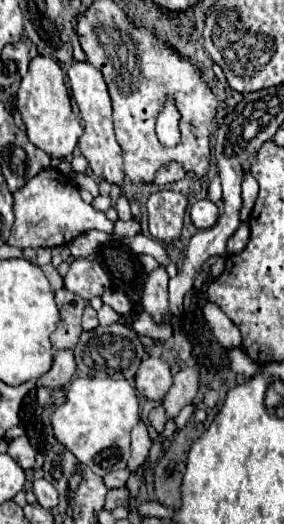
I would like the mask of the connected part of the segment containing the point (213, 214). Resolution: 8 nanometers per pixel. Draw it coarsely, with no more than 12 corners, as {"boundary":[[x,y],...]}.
{"boundary":[[211,200],[191,206],[191,220],[197,228],[211,228],[219,210]]}

